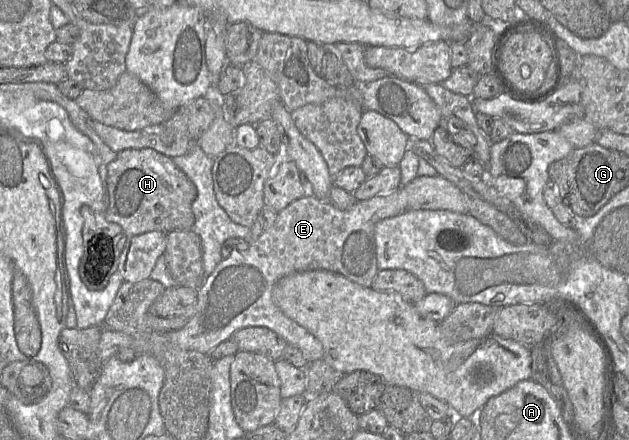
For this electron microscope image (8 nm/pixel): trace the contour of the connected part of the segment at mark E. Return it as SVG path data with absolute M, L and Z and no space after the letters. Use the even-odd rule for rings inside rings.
M401 188L392 193L379 193L368 200L356 201L347 210L340 210L329 201L319 200L311 194L294 200L277 212L274 224L262 231L247 250L234 253L216 265L212 273L206 276L198 288L197 310L194 316L183 328L166 332L166 335L181 349L209 354L217 345L230 339L241 328L266 327L279 335L287 344L299 348L309 363L322 358L321 342L304 327L287 317L273 302L274 285L284 276L295 272L327 270L341 274L363 287L371 287L379 271L374 237L375 226L379 221L397 216L406 210L407 200L405 194L401 193Z

